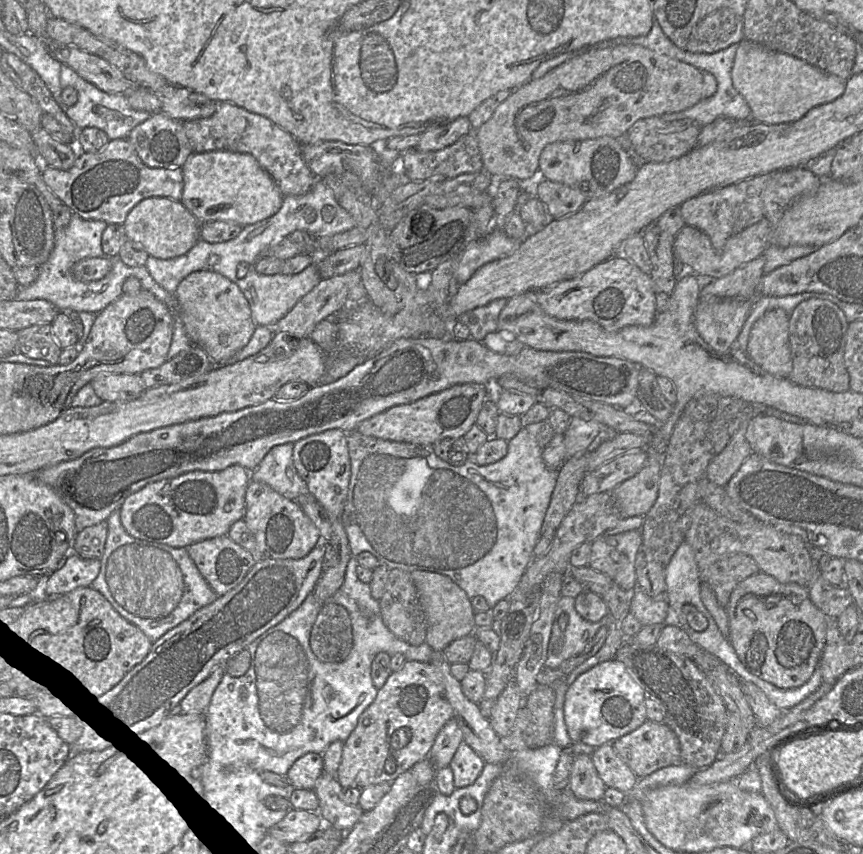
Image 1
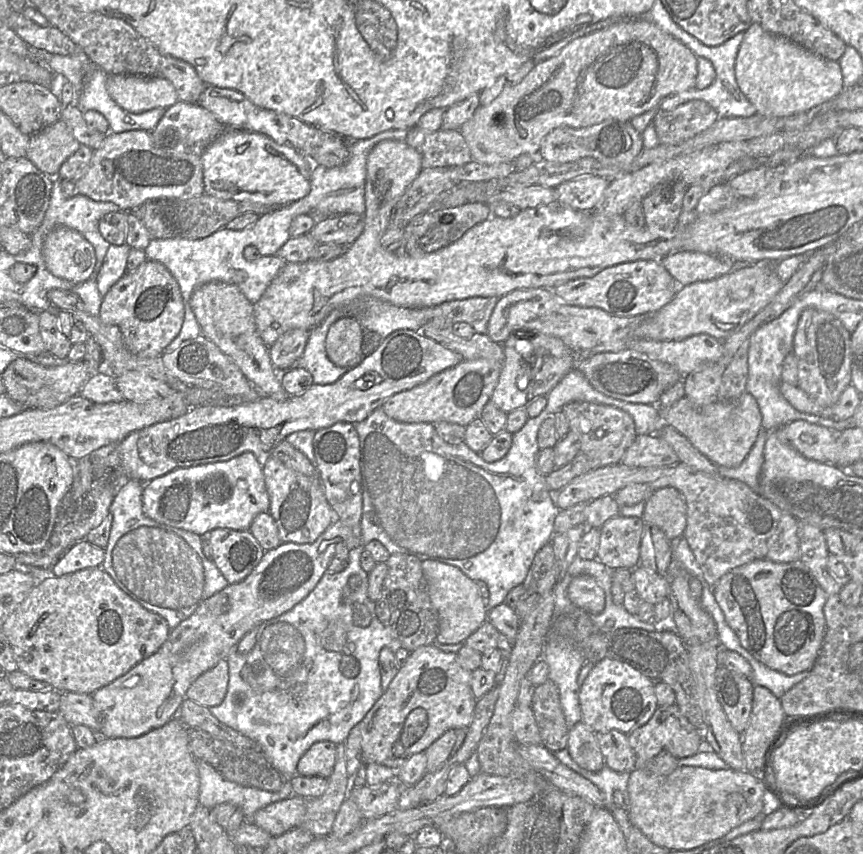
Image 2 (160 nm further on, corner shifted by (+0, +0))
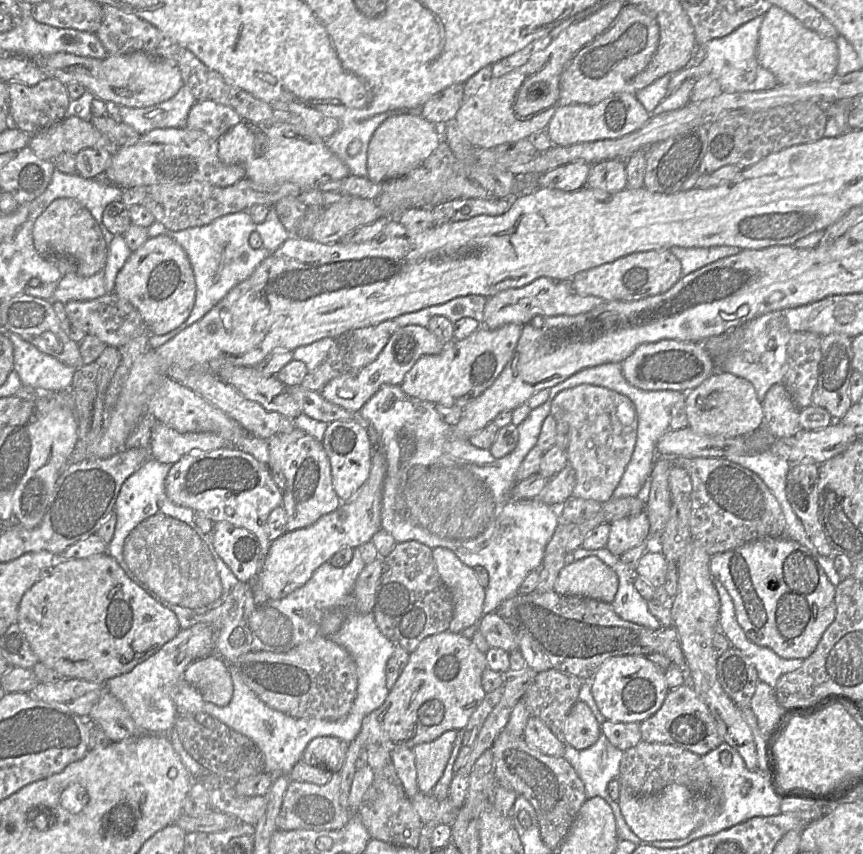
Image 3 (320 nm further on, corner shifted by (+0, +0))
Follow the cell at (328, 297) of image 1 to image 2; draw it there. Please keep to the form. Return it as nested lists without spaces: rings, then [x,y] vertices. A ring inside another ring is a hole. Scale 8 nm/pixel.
[[[307,329],[287,331],[269,348],[269,357],[276,370],[285,371],[296,366],[304,351],[310,331]]]

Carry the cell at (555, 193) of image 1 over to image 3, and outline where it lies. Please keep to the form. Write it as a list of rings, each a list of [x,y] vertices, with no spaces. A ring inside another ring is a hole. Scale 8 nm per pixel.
[[[605,160],[591,165],[586,187],[616,193],[627,187],[626,160]]]

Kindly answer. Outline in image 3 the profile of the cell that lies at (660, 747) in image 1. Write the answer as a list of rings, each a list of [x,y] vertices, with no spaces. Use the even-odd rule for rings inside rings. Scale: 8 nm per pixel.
[[[690,683],[669,690],[662,706],[640,724],[641,739],[649,743],[671,744],[704,756],[724,742],[718,725],[705,702]]]

